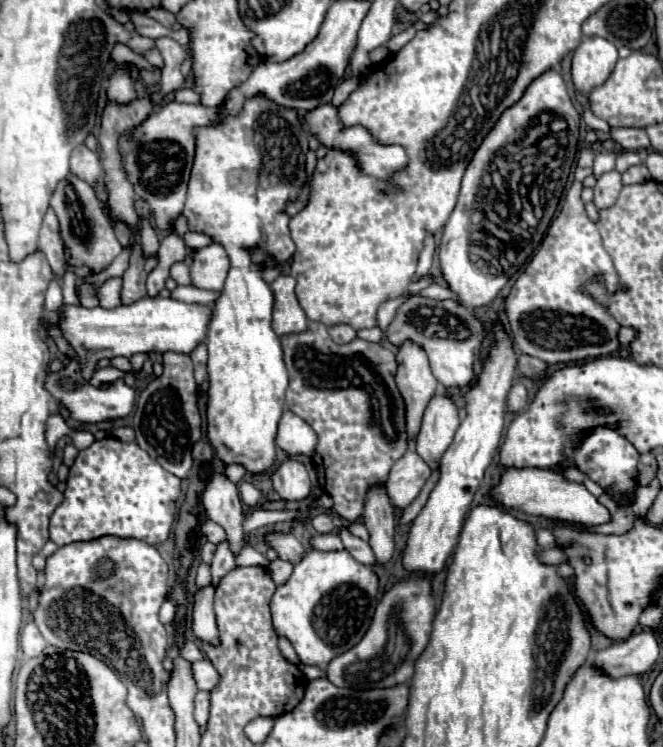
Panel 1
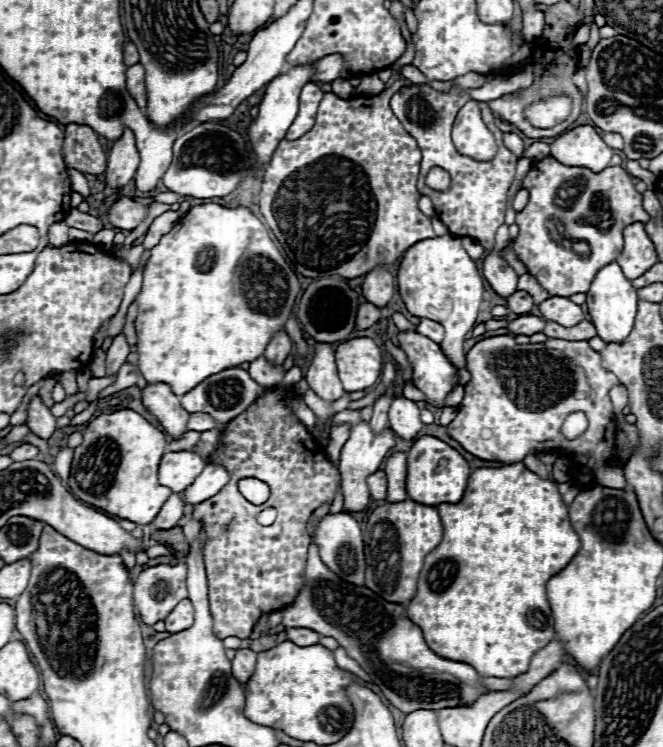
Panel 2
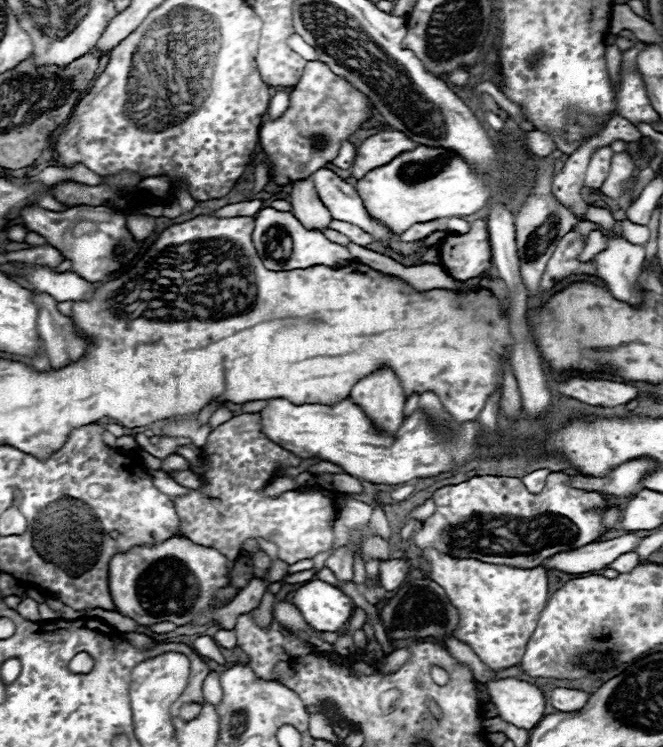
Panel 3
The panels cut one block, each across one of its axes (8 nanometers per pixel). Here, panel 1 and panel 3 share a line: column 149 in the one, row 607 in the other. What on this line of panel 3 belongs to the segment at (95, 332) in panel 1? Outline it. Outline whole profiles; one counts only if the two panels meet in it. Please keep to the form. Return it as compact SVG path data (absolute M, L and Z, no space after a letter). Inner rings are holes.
M310 580L300 586L292 602L302 612L304 620L318 632L340 630L350 620L354 606L344 592L322 580Z

